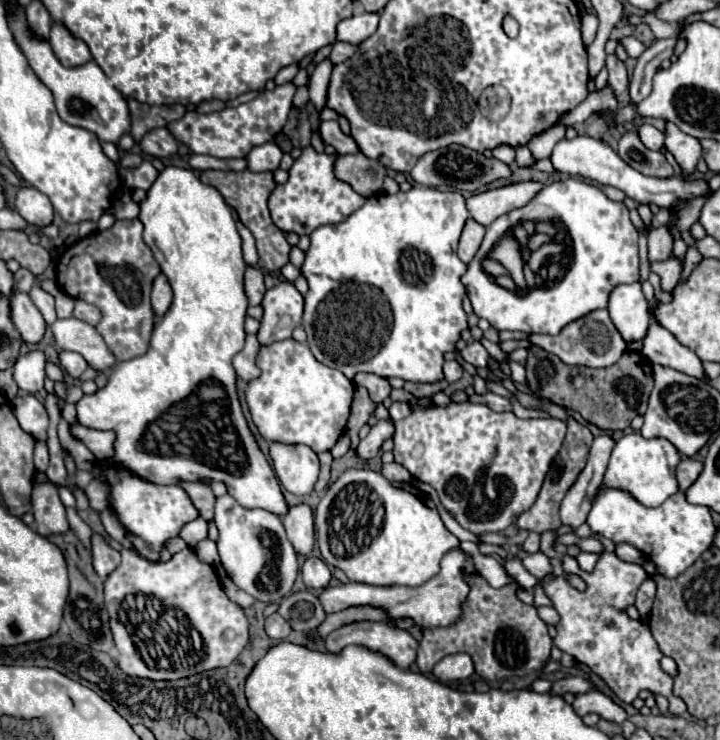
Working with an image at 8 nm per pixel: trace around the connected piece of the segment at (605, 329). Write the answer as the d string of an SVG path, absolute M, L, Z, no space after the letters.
M596 309L596 311L588 313L586 317L580 317L578 321L572 321L556 337L552 337L552 335L530 335L528 341L534 347L540 347L544 351L550 351L550 353L558 355L566 365L610 367L626 353L626 343L624 343L622 335L618 333L618 329L614 327L606 309Z

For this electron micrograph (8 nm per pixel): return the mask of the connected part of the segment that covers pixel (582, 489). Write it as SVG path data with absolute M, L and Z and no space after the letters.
M600 435L594 439L586 467L580 471L576 483L568 489L566 497L562 499L562 505L560 505L562 523L572 525L576 529L586 521L586 515L598 493L598 487L602 485L612 447L614 447L614 441L610 435Z

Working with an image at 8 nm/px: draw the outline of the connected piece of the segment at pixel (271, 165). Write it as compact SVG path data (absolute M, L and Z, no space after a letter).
M274 141L254 147L246 157L250 171L274 171L278 169L280 159L282 159L282 151Z

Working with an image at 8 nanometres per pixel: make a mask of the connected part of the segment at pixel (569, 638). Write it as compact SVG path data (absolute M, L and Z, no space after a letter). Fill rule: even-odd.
M608 551L600 555L592 573L581 570L576 559L568 554L564 555L561 563L564 569L562 577L552 579L548 575L542 579L546 595L552 599L554 609L560 613L554 645L560 647L564 653L574 655L576 661L590 667L590 671L596 673L624 703L632 703L642 689L648 689L668 699L668 711L672 715L684 715L686 705L672 693L674 679L660 667L662 651L658 649L649 626L640 621L632 621L626 615L626 607L634 605L638 587L648 579L642 565L620 561L616 553ZM570 575L584 579L586 589L574 589L566 580Z

